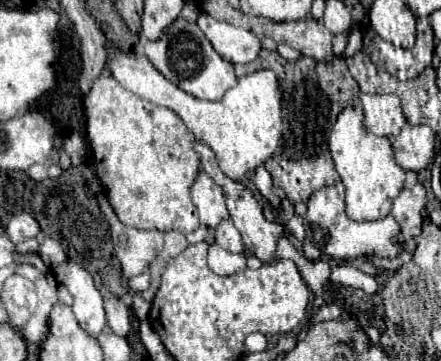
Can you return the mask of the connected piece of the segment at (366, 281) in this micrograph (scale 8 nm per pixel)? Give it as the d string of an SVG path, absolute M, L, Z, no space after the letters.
M331 260L332 266L332 282L344 286L352 286L352 288L360 288L366 294L376 294L378 292L378 282L376 278L360 272L356 268L356 264L350 266L340 266L336 260Z

